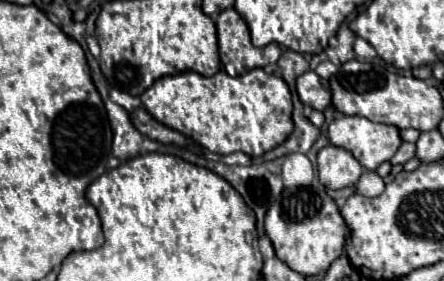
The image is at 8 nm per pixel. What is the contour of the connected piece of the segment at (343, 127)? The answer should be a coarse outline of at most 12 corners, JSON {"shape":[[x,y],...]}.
{"shape":[[341,115],[329,141],[373,171],[393,157],[393,125]]}

